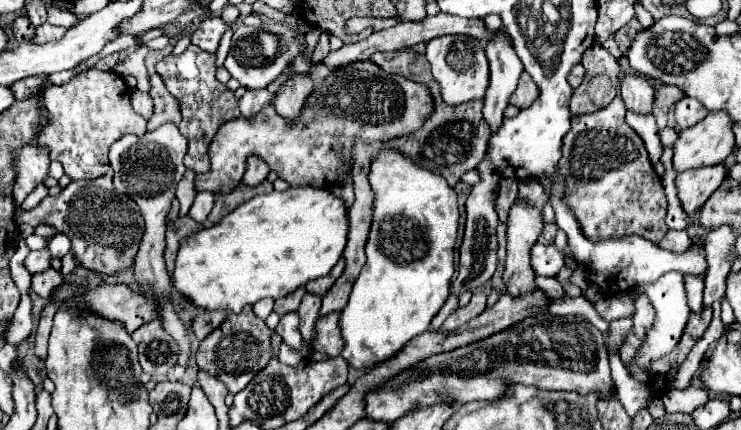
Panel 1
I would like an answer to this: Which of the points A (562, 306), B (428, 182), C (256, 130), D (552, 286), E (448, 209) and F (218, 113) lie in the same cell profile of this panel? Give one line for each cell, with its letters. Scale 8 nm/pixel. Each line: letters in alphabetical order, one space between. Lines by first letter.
A
B E
C
D
F

